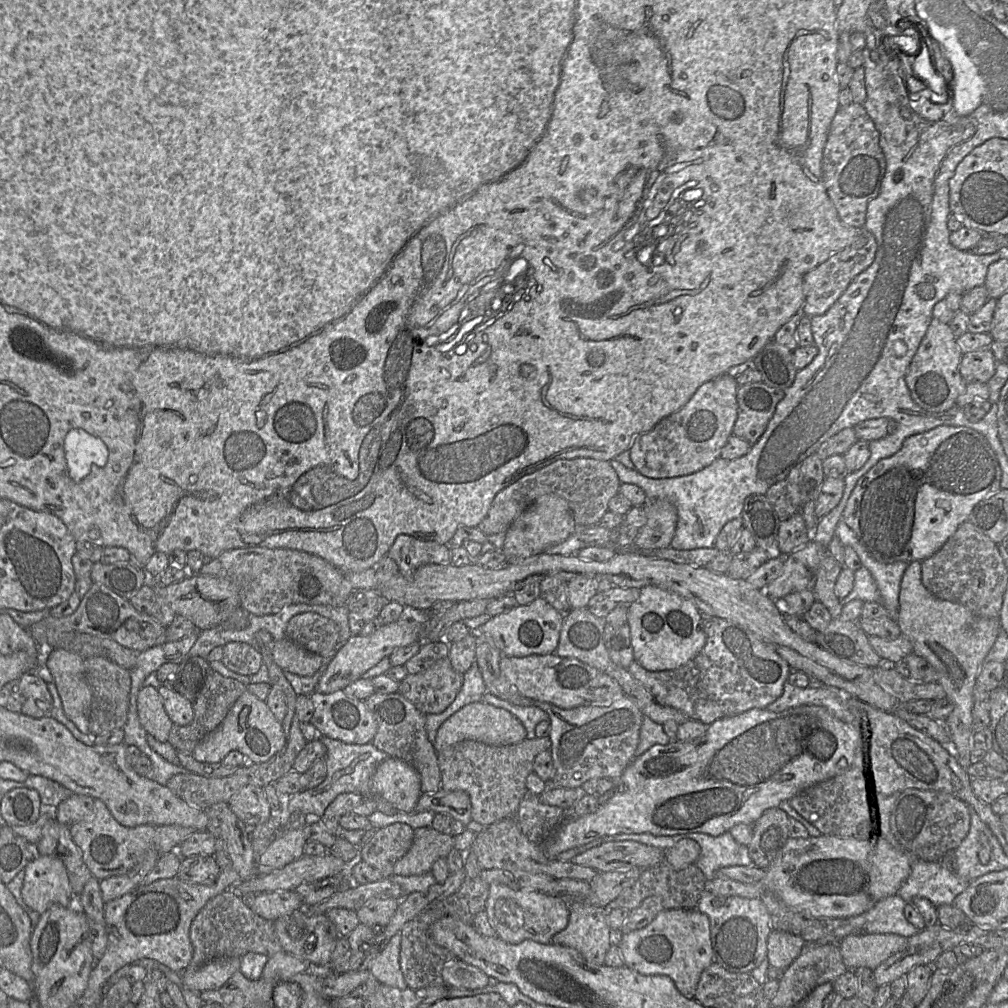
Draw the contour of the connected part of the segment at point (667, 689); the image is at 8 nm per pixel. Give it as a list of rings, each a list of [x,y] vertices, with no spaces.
[[[713,618],[704,622],[706,643],[701,652],[684,665],[667,671],[648,671],[635,660],[627,671],[640,682],[661,705],[677,709],[688,719],[699,721],[706,726],[714,721],[734,716],[751,709],[766,709],[781,696],[784,684],[793,671],[789,664],[775,651],[773,646],[729,621]]]

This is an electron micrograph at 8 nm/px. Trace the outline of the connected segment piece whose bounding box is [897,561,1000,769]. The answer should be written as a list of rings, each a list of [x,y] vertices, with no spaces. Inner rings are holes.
[[[910,562],[903,574],[899,594],[898,624],[902,635],[913,645],[913,653],[926,659],[938,674],[938,683],[946,693],[953,710],[943,723],[951,736],[950,750],[958,763],[967,769],[973,762],[973,690],[978,673],[995,643],[1000,618],[980,617],[962,604],[942,600],[931,594],[922,582],[921,562]]]

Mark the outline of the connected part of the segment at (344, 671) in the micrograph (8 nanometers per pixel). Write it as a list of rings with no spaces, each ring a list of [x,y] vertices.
[[[400,618],[396,622],[383,624],[379,629],[369,635],[352,635],[328,660],[324,671],[315,687],[320,693],[332,693],[343,690],[370,668],[375,666],[384,657],[390,656],[397,648],[422,641],[423,626],[408,618]]]

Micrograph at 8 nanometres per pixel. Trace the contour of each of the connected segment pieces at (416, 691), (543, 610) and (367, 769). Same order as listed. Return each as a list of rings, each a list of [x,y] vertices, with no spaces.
[[[449,657],[437,660],[426,670],[408,674],[399,682],[399,690],[424,714],[443,712],[456,698],[464,674],[456,672]]]
[[[539,597],[530,604],[518,605],[508,612],[491,617],[479,630],[493,639],[502,655],[525,657],[555,653],[563,622],[561,614]]]
[[[318,735],[318,738],[327,748],[325,755],[327,776],[316,787],[292,794],[288,805],[290,813],[301,811],[311,816],[312,819],[320,819],[327,806],[341,793],[368,794],[370,779],[376,768],[382,761],[390,757],[390,755],[375,747],[372,742],[347,744],[323,735]]]

